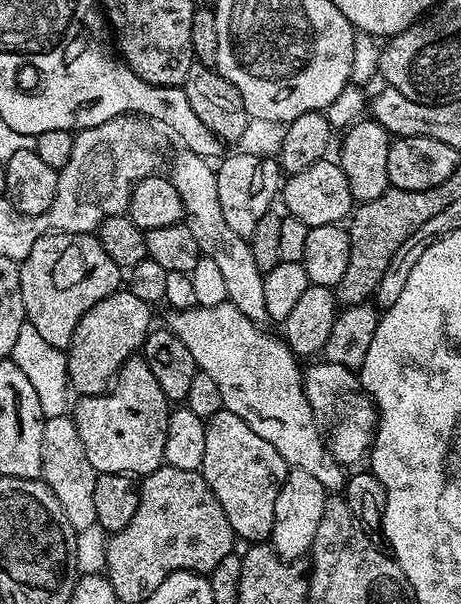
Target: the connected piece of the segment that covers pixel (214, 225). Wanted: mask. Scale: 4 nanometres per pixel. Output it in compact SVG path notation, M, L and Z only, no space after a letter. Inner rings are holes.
M189 152L181 153L175 156L174 167L168 171L168 177L180 192L185 225L189 226L192 236L196 236L196 244L202 249L203 255L216 260L216 265L220 267L220 273L224 275L224 281L228 287L228 301L236 308L240 308L240 312L244 312L253 322L265 323L268 319L268 307L264 304L262 273L256 268L256 260L252 260L249 241L236 236L236 232L232 232L232 228L228 228L228 223L224 221L224 211L220 208L220 192L216 192L218 176L215 167L207 159L200 156Z

